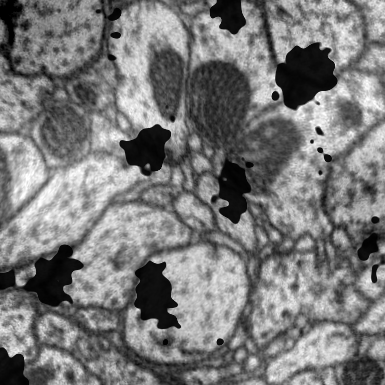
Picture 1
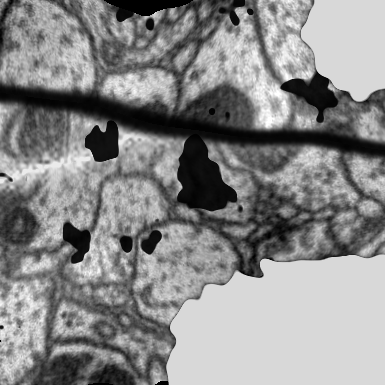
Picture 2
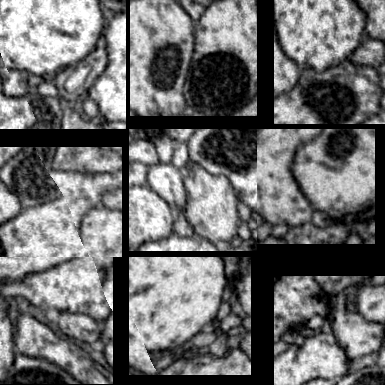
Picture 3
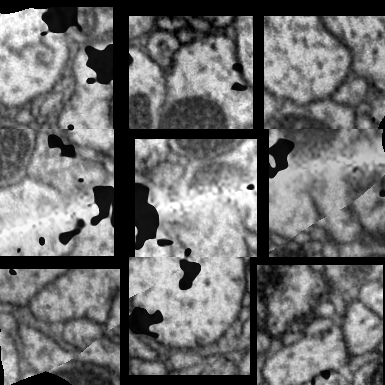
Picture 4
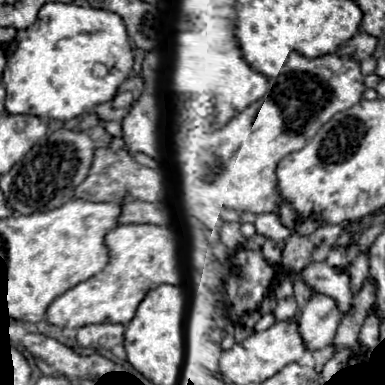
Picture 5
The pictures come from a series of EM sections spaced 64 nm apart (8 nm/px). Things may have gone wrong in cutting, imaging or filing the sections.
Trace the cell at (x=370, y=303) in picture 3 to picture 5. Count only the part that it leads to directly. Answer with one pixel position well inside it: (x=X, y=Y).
(x=321, y=277)

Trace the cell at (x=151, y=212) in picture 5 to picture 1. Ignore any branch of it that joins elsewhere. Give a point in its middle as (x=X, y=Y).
(x=161, y=195)

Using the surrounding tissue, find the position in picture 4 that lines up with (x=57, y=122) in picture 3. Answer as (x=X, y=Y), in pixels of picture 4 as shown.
(x=30, y=143)

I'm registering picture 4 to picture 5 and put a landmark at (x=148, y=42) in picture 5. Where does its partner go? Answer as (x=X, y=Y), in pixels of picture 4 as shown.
(x=82, y=39)

